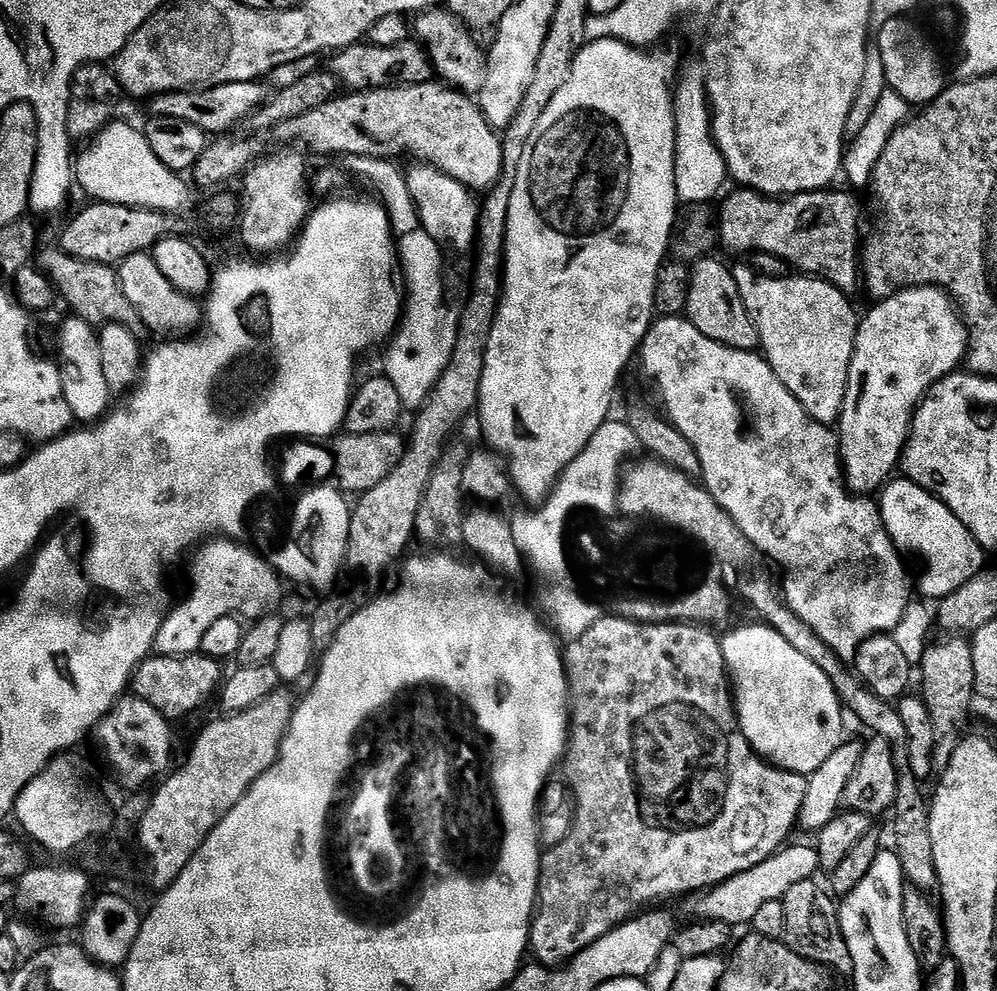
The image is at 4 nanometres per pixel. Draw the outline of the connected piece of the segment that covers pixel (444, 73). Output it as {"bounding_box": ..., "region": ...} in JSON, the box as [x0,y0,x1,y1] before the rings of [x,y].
{"bounding_box":[415,10,488,94],"region":[[[447,10],[422,12],[415,17],[415,20],[415,39],[421,45],[426,46],[433,73],[445,85],[451,86],[465,94],[479,93],[482,82],[488,73],[488,58],[485,49],[483,47],[480,49],[480,44],[476,41],[479,39],[473,35],[466,25],[461,23],[455,14]]]}

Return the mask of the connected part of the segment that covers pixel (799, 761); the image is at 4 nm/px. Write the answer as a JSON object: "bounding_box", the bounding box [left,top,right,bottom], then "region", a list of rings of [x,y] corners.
{"bounding_box":[722,622,845,777],"region":[[[755,622],[756,624],[748,624],[745,628],[736,628],[728,637],[723,637],[722,647],[724,650],[724,666],[730,677],[730,687],[734,693],[734,707],[736,710],[736,718],[740,721],[740,729],[742,734],[750,742],[750,746],[756,752],[757,756],[763,758],[767,763],[783,768],[786,772],[796,772],[800,776],[809,777],[813,772],[818,770],[818,766],[822,766],[822,762],[826,762],[826,758],[830,758],[834,754],[834,750],[838,750],[838,746],[845,743],[844,736],[844,716],[845,709],[842,707],[840,697],[837,696],[834,686],[830,682],[830,678],[826,678],[826,674],[817,664],[810,662],[810,658],[798,654],[798,650],[794,650],[794,646],[790,646],[790,642],[786,642],[786,638],[782,638],[782,634],[778,634],[774,629],[769,628],[763,622]]]}

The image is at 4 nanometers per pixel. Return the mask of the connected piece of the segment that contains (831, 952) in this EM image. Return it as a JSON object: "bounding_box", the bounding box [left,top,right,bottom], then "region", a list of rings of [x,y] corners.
{"bounding_box":[783,879,852,973],"region":[[[815,879],[798,882],[798,886],[790,886],[790,890],[786,890],[783,899],[786,910],[783,939],[788,947],[811,960],[813,964],[822,964],[837,973],[838,971],[847,973],[851,969],[852,959],[844,936],[840,933],[837,901],[823,887],[820,889],[816,883]]]}

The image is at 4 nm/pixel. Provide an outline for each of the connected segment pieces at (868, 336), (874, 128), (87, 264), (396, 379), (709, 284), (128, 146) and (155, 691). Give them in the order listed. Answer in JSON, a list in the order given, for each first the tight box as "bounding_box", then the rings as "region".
[{"bounding_box":[838,288,968,494],"region":[[[905,288],[902,292],[896,292],[895,295],[891,296],[886,300],[881,300],[879,302],[873,303],[871,305],[873,308],[869,310],[868,313],[863,313],[862,319],[859,321],[856,330],[856,345],[854,346],[854,354],[852,355],[852,361],[850,362],[850,374],[848,375],[848,381],[846,382],[846,398],[844,399],[844,405],[840,411],[840,419],[838,421],[838,443],[840,445],[840,467],[844,469],[844,483],[848,485],[849,489],[856,494],[876,494],[883,489],[884,485],[888,483],[890,477],[893,475],[892,472],[897,471],[898,465],[901,463],[902,457],[904,455],[904,446],[908,443],[908,434],[912,431],[912,418],[916,415],[916,409],[920,407],[921,400],[928,395],[928,391],[937,384],[939,380],[943,380],[945,376],[951,376],[953,372],[957,371],[965,363],[966,353],[968,351],[968,329],[956,307],[952,303],[952,297],[944,291],[943,288]]]},{"bounding_box":[842,37,911,189],"region":[[[869,37],[866,46],[866,67],[862,80],[863,97],[870,100],[877,100],[868,120],[860,130],[860,111],[861,107],[856,105],[851,108],[850,118],[846,122],[846,130],[844,131],[845,143],[850,144],[845,151],[844,162],[842,165],[843,175],[847,176],[853,189],[864,189],[872,181],[872,172],[875,170],[878,158],[882,156],[882,150],[886,148],[886,142],[897,131],[897,129],[905,123],[911,115],[911,107],[897,92],[887,87],[885,78],[885,67],[882,63],[881,47],[878,46],[876,37]]]},{"bounding_box":[38,250,133,326],"region":[[[61,250],[54,252],[41,251],[38,256],[38,268],[48,277],[55,289],[55,295],[68,303],[68,312],[93,326],[106,324],[124,324],[127,316],[133,315],[131,306],[122,294],[120,280],[116,277],[116,268],[107,264],[92,261],[80,261],[67,256]]]},{"bounding_box":[382,228,460,412],"region":[[[414,228],[414,230],[406,233],[401,240],[399,237],[396,249],[402,278],[404,272],[406,280],[406,282],[404,281],[405,305],[402,309],[400,325],[387,345],[389,348],[384,358],[382,372],[397,390],[401,407],[414,412],[423,407],[433,390],[433,386],[440,380],[453,356],[453,348],[457,342],[457,330],[460,328],[460,312],[457,309],[450,310],[445,299],[443,251],[436,240],[426,234],[424,229]]]},{"bounding_box":[686,258,760,352],"region":[[[705,258],[691,265],[686,318],[698,330],[702,330],[706,338],[724,344],[727,348],[751,352],[760,343],[756,327],[746,314],[746,306],[740,297],[736,279],[732,277],[732,268],[716,259]]]},{"bounding_box":[74,123,193,214],"region":[[[109,123],[108,127],[97,132],[89,143],[93,144],[80,157],[75,157],[74,180],[78,188],[80,184],[86,195],[93,196],[93,201],[102,204],[124,204],[130,208],[180,214],[192,200],[193,189],[189,181],[154,158],[148,140],[139,127],[116,123]]]},{"bounding_box":[130,654,224,722],"region":[[[193,654],[185,657],[157,656],[148,657],[136,670],[136,675],[130,685],[133,695],[146,702],[152,709],[156,709],[170,722],[177,722],[182,716],[186,716],[198,709],[211,695],[219,689],[224,678],[221,661],[210,659],[203,654]]]}]

